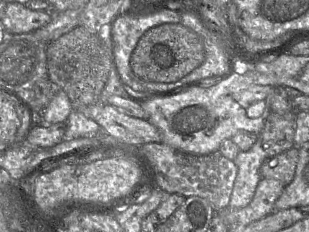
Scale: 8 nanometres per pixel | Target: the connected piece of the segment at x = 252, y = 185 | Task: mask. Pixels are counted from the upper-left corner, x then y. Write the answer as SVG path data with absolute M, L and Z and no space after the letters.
M260 134L248 151L240 151L234 160L237 175L234 181L229 208L246 207L253 199L256 187L261 179L260 169L268 158L262 147Z

